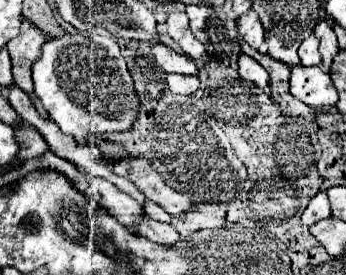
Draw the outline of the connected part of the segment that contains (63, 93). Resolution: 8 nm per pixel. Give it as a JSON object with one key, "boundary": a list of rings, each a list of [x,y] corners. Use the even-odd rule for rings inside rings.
{"boundary":[[[64,35],[44,43],[42,57],[32,67],[32,80],[34,93],[52,121],[76,141],[88,141],[94,135],[112,131],[130,131],[140,115],[134,81],[112,37]],[[56,71],[62,71],[62,87]]]}

